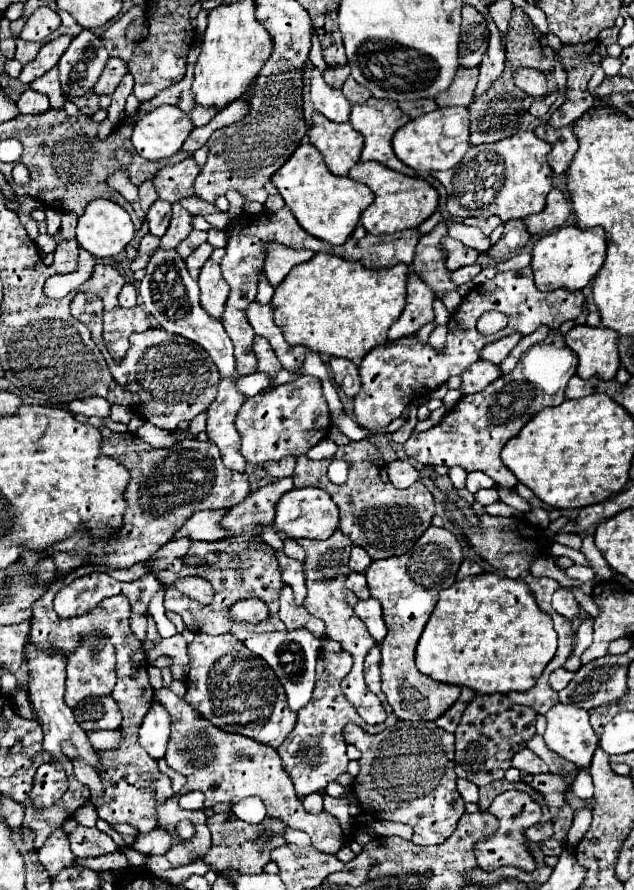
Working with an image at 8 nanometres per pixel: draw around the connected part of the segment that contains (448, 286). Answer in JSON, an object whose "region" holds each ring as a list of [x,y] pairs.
{"region":[[[427,246],[421,252],[415,252],[413,266],[419,278],[427,282],[437,296],[455,290],[455,284],[451,282],[449,272],[445,268],[445,254],[439,246]]]}

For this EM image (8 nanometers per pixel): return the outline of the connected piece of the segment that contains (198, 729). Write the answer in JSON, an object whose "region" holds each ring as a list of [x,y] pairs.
{"region":[[[167,688],[157,690],[155,700],[161,702],[173,718],[165,760],[173,770],[179,770],[187,778],[187,784],[181,790],[181,794],[201,790],[205,794],[203,808],[213,808],[219,802],[235,804],[241,798],[257,796],[263,800],[273,820],[283,820],[287,826],[307,832],[311,836],[311,842],[327,854],[339,852],[343,842],[341,842],[341,826],[337,818],[331,816],[329,812],[307,814],[303,810],[303,804],[297,798],[291,778],[283,770],[281,758],[275,748],[245,738],[241,734],[229,734],[223,732],[221,728],[215,728],[215,724],[197,718],[197,712],[187,704],[187,700],[179,698]]]}

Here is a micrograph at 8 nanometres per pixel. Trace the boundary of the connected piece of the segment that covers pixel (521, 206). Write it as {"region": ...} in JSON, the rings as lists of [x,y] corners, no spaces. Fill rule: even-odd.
{"region":[[[521,130],[511,138],[503,138],[495,144],[471,146],[465,158],[445,172],[433,172],[433,176],[447,190],[447,212],[455,218],[489,218],[499,216],[505,220],[527,218],[545,208],[545,198],[551,192],[551,168],[547,154],[551,146],[537,138],[533,132]]]}

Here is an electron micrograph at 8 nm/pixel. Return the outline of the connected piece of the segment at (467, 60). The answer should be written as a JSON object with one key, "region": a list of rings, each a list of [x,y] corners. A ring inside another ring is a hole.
{"region":[[[463,6],[461,24],[461,44],[459,44],[459,66],[473,68],[481,64],[483,52],[487,50],[489,32],[485,18],[471,6]]]}

